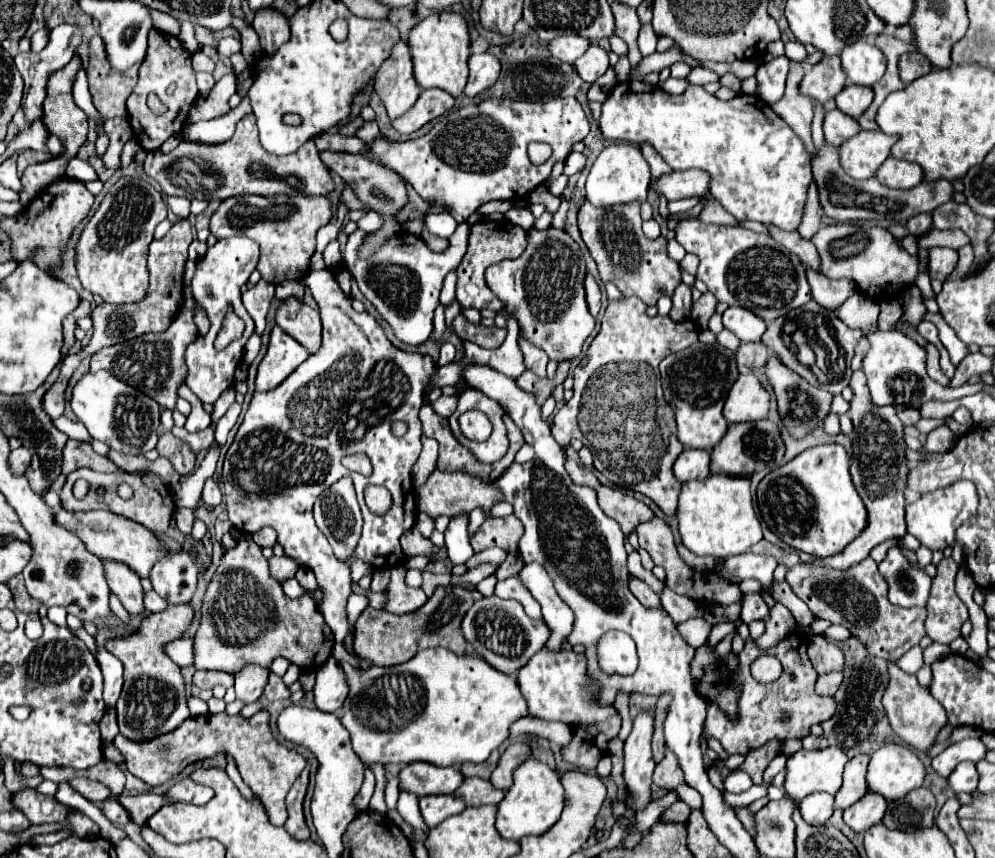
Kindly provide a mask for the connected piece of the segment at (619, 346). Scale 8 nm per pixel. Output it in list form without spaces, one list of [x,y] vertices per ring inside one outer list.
[[[639,298],[609,300],[609,306],[601,320],[601,330],[591,342],[585,358],[573,370],[575,386],[573,398],[565,402],[565,406],[553,416],[551,434],[561,448],[567,448],[571,440],[579,438],[583,446],[587,446],[595,456],[595,468],[613,484],[625,488],[627,482],[639,480],[629,484],[631,490],[649,496],[667,516],[675,516],[677,498],[681,492],[681,482],[673,474],[673,462],[683,452],[683,444],[677,440],[675,416],[671,406],[665,402],[661,386],[659,386],[659,362],[691,344],[697,342],[699,328],[693,320],[673,322],[669,316],[655,316],[649,318],[645,314],[647,304]]]

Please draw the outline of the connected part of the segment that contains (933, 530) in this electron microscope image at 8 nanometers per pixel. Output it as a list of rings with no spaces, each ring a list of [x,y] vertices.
[[[961,480],[941,490],[923,494],[915,504],[907,506],[907,532],[913,534],[929,550],[945,550],[955,542],[955,532],[965,520],[977,512],[977,492],[973,482]]]

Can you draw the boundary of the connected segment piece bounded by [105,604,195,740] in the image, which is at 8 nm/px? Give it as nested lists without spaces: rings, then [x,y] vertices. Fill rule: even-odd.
[[[169,604],[163,612],[145,616],[139,630],[131,636],[105,642],[105,650],[119,658],[125,668],[125,684],[117,700],[117,716],[139,716],[139,740],[175,730],[191,716],[181,668],[165,654],[165,644],[179,640],[187,632],[193,616],[195,610],[191,604]]]

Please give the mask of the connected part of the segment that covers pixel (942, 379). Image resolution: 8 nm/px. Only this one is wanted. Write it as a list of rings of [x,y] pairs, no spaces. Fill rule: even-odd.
[[[929,344],[925,350],[927,350],[927,372],[929,372],[929,376],[931,376],[935,382],[939,382],[941,386],[949,386],[951,378],[947,378],[947,376],[941,372],[941,368],[939,368],[939,352],[937,352],[937,348],[933,348],[933,346]]]

